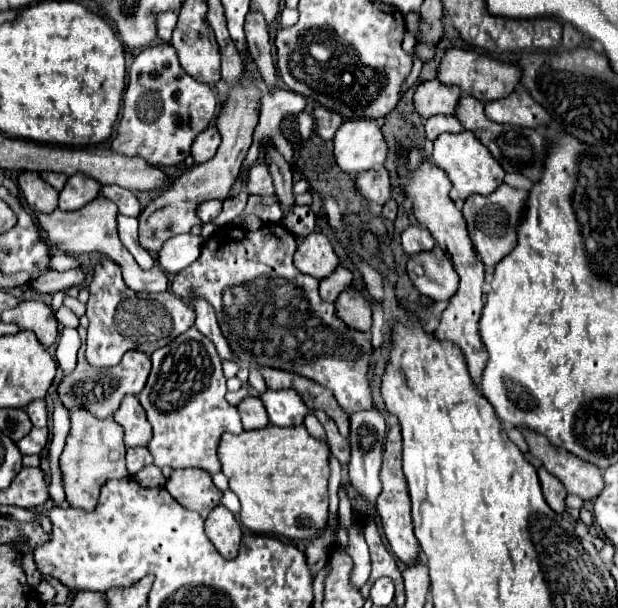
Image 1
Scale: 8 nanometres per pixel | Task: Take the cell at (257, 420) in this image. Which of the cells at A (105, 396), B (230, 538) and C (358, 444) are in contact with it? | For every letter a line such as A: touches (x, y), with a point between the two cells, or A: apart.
A: apart
B: apart
C: apart

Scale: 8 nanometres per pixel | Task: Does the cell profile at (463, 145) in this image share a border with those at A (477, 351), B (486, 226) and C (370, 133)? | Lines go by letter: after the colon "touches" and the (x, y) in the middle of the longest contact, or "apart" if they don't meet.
A: touches (449, 181)
B: touches (480, 194)
C: apart

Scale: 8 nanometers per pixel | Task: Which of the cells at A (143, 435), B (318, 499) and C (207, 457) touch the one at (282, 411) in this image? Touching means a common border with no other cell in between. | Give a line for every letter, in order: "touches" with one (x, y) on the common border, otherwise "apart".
A: apart
B: touches (285, 426)
C: apart

